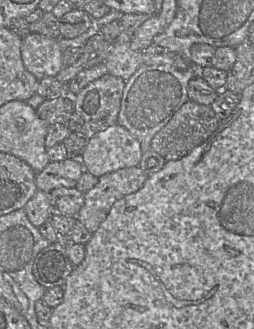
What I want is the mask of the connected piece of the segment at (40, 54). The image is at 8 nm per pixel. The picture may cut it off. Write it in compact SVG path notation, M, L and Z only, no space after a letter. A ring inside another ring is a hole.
M31 32L22 38L23 64L38 81L56 76L63 69L62 52L58 39Z

